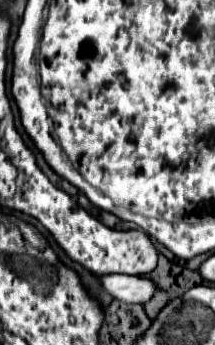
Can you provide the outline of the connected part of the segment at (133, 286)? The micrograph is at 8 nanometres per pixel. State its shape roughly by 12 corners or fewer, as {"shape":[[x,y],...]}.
{"shape":[[104,274],[102,288],[124,304],[146,304],[156,284],[142,276]]}

